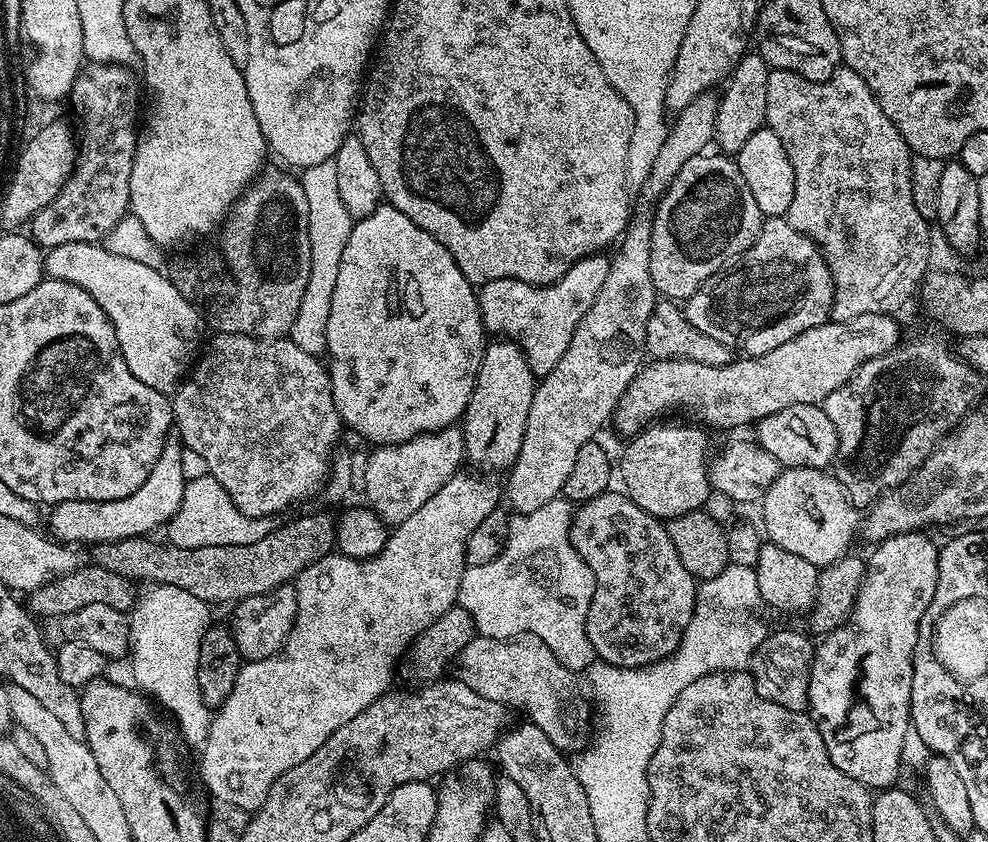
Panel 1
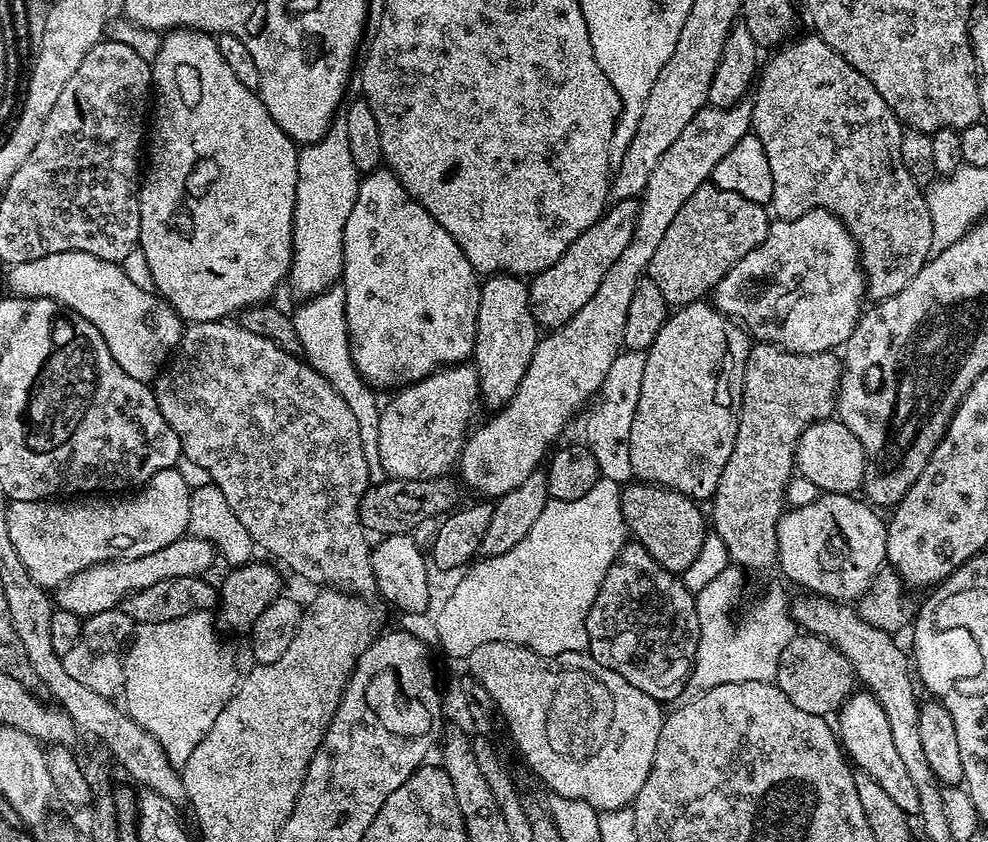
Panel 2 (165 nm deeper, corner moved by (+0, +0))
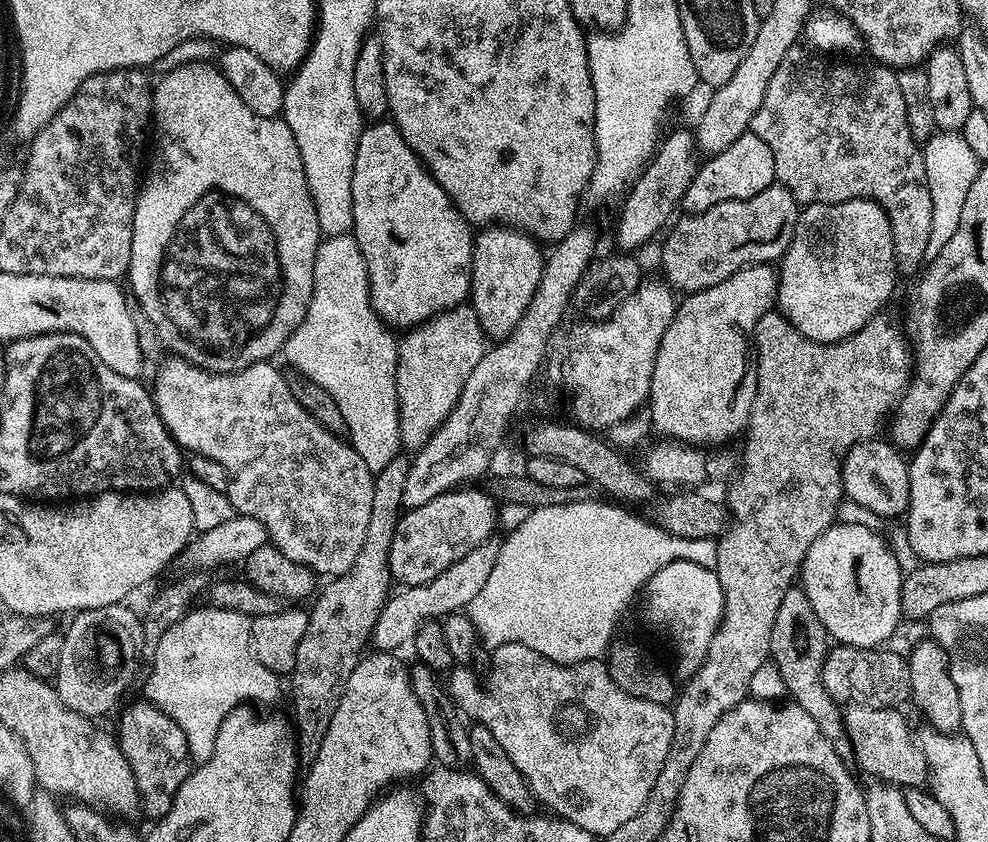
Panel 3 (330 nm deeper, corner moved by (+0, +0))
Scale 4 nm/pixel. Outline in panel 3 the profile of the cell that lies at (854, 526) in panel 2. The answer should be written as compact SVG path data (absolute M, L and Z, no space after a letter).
M834 522L806 550L798 580L810 598L810 606L814 606L814 614L837 645L879 649L887 645L884 643L902 621L900 591L904 576L896 553L884 538L866 526Z

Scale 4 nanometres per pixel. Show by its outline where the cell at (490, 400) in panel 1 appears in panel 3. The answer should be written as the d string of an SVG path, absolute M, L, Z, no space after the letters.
M484 226L475 233L472 242L472 291L470 303L478 314L478 322L482 326L485 337L499 342L505 340L518 326L522 314L526 314L526 306L530 306L530 298L534 290L538 290L538 278L542 278L545 253L540 253L541 245L524 232L507 226Z

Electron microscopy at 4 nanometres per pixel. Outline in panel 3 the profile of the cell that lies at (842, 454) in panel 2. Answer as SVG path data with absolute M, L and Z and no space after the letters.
M873 438L853 444L846 454L840 477L844 483L844 494L847 499L874 510L874 514L885 518L903 517L908 511L910 502L910 478L908 477L909 461L902 457L901 449L893 446L887 439Z

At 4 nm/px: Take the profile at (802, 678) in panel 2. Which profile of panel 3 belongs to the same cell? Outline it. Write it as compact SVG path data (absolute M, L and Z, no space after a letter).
M849 644L833 647L824 659L822 682L830 698L841 706L861 704L871 708L899 709L912 695L910 666L903 655L875 648L855 648Z

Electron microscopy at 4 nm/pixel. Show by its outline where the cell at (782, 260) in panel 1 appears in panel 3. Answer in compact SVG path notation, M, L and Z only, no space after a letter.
M847 200L837 204L810 204L801 211L794 238L778 261L776 304L778 310L806 338L819 344L847 340L868 325L869 320L892 296L898 265L890 218L872 200Z

